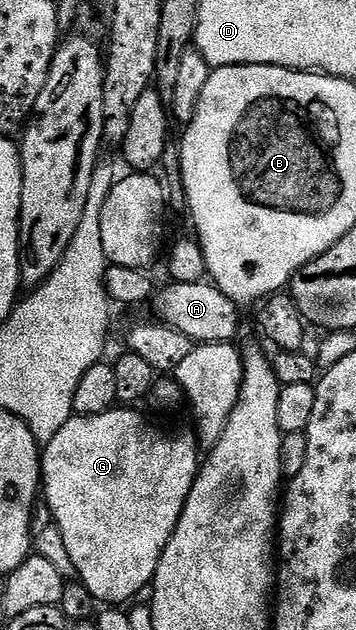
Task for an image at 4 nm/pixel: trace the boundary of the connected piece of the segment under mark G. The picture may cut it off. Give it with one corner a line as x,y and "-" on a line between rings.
113,409
106,413
97,415
77,415
72,418
54,433
52,440
46,444
42,451
40,460
40,473
42,476
42,499
48,502
52,510
54,526
62,533
62,541
66,541
66,550
70,552
70,561
74,561
79,582
94,593
94,597
104,605
124,605
127,599
132,599
140,590
147,588
152,582
158,569
158,561
178,525
181,513
184,512
186,501
190,497
190,489
196,484
196,476
200,474
202,466
202,451
198,446
197,436
190,435
152,435
148,423
136,412
136,409

